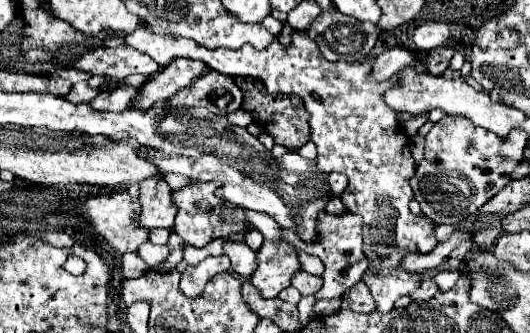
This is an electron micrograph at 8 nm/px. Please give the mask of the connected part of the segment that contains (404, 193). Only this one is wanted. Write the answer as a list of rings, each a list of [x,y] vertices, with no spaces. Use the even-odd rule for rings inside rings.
[[[144,27],[128,33],[124,41],[128,47],[150,55],[162,67],[176,57],[198,59],[206,67],[224,75],[260,79],[270,93],[294,93],[302,97],[304,107],[310,113],[310,141],[314,141],[318,147],[318,167],[322,171],[340,171],[348,177],[348,191],[340,195],[344,211],[356,213],[364,221],[364,255],[370,265],[362,281],[370,289],[378,311],[390,311],[398,297],[420,287],[424,279],[422,273],[410,273],[402,269],[400,263],[408,253],[430,253],[438,245],[438,239],[434,235],[436,223],[428,217],[418,217],[408,209],[408,203],[414,197],[408,181],[416,173],[416,161],[410,155],[410,139],[400,125],[396,111],[384,101],[384,93],[400,83],[398,75],[390,77],[388,81],[376,81],[370,77],[372,61],[324,61],[318,45],[306,37],[304,31],[294,31],[294,41],[290,47],[282,47],[278,41],[274,41],[262,51],[252,49],[252,45],[208,51],[184,37],[160,37]]]

